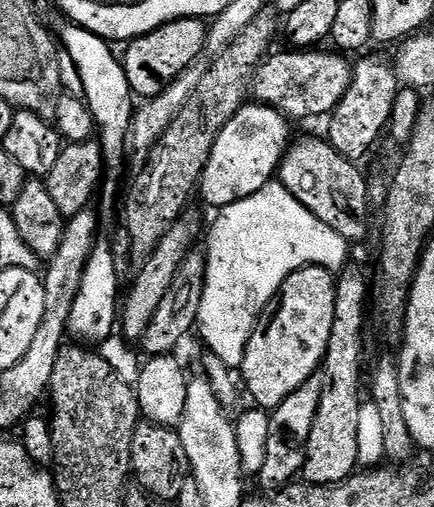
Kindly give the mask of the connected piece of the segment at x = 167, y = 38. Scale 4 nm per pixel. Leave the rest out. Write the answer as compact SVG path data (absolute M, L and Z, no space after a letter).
M200 18L171 20L145 36L127 41L128 48L122 52L122 63L128 84L140 98L162 94L180 75L204 56L204 43L208 37L208 24Z

